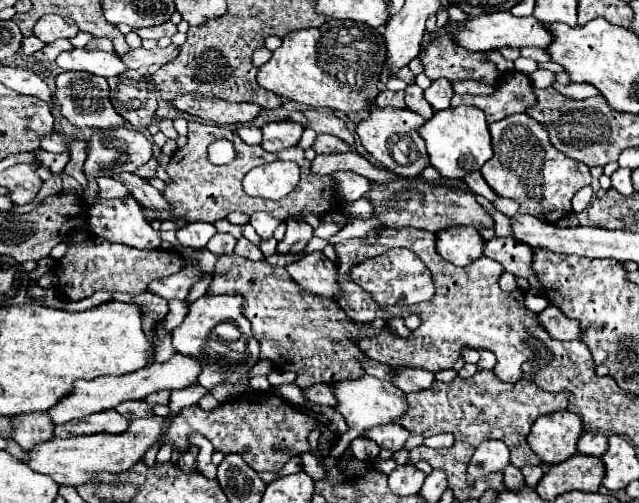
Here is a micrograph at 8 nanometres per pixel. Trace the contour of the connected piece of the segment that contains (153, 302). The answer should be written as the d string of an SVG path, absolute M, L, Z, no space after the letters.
M115 293L115 299L119 301L131 301L131 303L139 303L145 315L145 327L151 329L161 317L167 315L167 305L163 305L163 297L155 297L153 293L141 293L141 295L123 295L123 293Z

